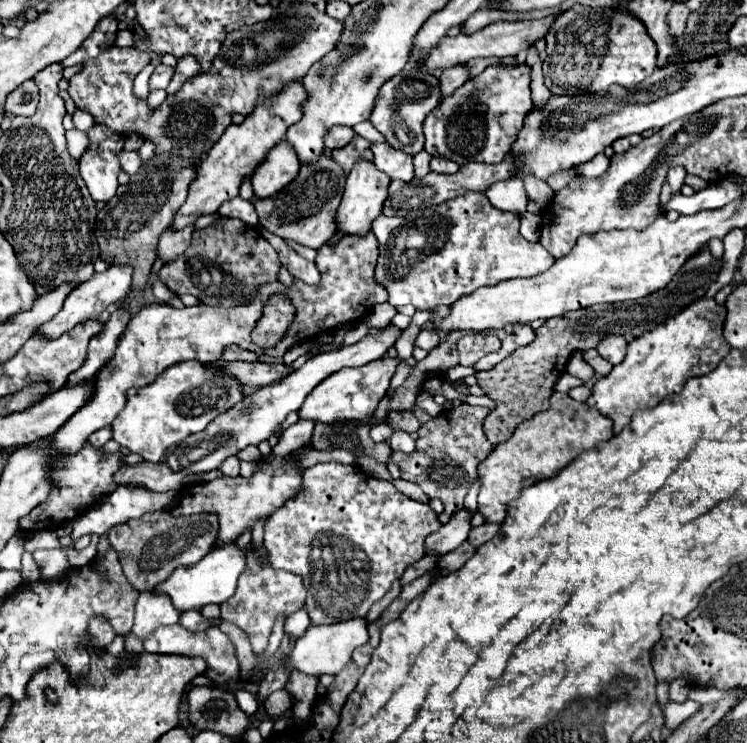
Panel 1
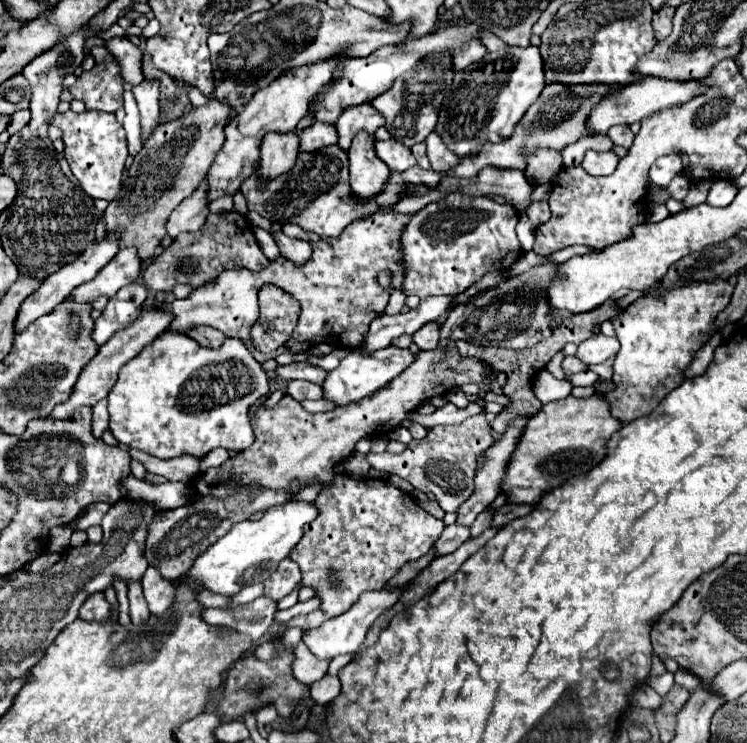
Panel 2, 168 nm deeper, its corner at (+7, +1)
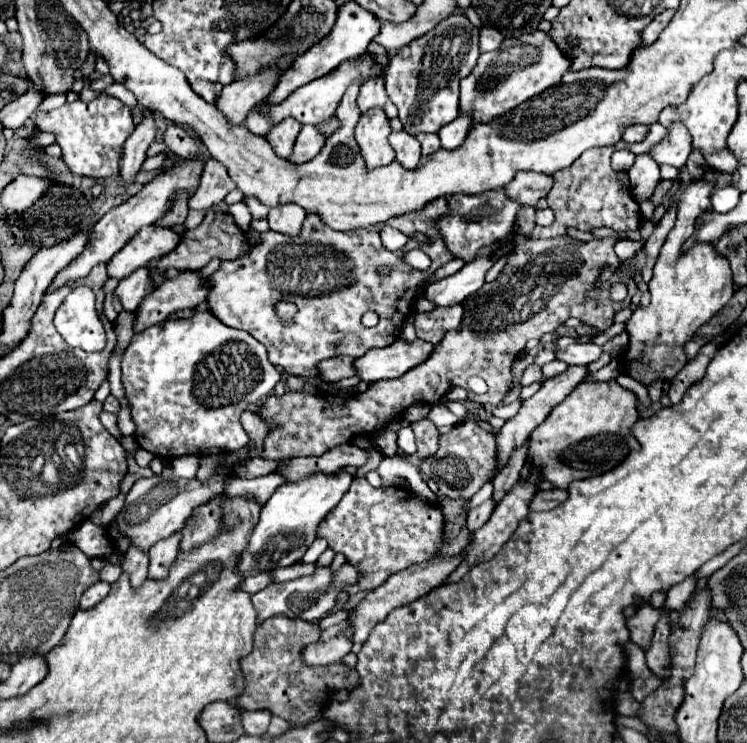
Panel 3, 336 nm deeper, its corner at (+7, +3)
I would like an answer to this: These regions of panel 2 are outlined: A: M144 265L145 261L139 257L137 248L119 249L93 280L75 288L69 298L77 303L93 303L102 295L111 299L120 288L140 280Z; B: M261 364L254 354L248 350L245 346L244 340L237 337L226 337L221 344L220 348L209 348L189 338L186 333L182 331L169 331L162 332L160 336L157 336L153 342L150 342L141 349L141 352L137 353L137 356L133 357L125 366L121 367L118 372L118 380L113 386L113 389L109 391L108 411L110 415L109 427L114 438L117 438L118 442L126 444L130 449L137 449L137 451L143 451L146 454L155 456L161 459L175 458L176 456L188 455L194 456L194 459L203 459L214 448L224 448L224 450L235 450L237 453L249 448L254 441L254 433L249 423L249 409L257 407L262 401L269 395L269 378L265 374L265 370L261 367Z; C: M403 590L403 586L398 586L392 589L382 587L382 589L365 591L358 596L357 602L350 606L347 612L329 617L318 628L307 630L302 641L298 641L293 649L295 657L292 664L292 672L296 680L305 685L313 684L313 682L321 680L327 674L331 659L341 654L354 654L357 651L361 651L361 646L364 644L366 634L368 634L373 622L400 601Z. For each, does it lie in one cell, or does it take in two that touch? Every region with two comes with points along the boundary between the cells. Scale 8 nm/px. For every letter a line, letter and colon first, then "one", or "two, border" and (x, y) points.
A: one
B: one
C: two, border (301, 641), (319, 658), (327, 658), (329, 660)

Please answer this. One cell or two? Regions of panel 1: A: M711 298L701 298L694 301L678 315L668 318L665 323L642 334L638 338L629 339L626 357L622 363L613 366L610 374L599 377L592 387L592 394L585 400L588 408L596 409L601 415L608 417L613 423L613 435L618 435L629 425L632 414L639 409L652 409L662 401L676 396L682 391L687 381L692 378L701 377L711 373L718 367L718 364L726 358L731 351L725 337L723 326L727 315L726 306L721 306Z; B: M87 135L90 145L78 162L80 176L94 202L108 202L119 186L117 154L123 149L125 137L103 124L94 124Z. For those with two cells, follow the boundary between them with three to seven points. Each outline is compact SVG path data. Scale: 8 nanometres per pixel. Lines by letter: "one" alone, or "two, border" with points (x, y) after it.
A: one
B: one

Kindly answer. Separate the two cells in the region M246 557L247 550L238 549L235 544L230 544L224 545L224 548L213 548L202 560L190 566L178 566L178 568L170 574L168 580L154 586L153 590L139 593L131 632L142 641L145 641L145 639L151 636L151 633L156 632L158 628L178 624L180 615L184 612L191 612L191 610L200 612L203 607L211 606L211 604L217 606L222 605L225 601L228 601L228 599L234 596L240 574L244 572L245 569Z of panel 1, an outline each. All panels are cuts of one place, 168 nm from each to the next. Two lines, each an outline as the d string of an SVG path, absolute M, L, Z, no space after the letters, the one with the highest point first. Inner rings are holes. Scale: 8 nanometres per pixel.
M235 544L224 545L224 548L213 548L206 556L190 566L178 566L170 574L168 580L154 586L153 592L168 596L172 600L173 609L182 614L199 611L205 606L222 605L234 596L240 574L244 572L247 550L241 550Z
M150 591L139 593L131 632L142 641L163 626L178 624L180 613L173 609L172 600Z

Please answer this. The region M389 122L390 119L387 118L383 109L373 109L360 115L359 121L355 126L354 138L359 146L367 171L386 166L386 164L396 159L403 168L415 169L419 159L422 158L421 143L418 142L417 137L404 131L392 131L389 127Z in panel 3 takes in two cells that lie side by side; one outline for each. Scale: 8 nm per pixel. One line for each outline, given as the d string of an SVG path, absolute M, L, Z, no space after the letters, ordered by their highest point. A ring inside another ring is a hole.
M373 109L360 115L355 126L354 138L367 171L386 166L396 160L393 147L388 142L392 132L389 122L390 119L383 109Z
M392 131L388 142L393 147L397 162L403 168L415 169L417 167L419 159L422 158L421 143L418 142L417 137L404 131Z

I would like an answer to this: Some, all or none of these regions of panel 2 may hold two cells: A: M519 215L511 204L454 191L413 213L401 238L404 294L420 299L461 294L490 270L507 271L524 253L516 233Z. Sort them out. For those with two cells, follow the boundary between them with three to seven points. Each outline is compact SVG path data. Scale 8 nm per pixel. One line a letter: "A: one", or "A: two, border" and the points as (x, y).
A: one

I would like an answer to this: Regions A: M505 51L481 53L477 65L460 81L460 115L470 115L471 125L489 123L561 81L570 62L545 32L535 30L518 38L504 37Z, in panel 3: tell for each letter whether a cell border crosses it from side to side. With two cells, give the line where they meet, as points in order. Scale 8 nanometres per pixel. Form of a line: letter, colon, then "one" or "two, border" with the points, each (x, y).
A: one

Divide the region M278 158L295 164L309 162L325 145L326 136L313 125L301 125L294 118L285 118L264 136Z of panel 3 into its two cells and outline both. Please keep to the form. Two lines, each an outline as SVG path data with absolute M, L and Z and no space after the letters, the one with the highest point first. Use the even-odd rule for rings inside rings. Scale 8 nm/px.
M285 118L282 122L273 126L264 138L267 139L278 158L287 160L293 153L293 147L301 127L299 121L294 118Z
M302 125L293 147L293 153L290 154L288 160L295 164L309 162L319 154L325 141L326 136L321 134L318 128L313 125Z

